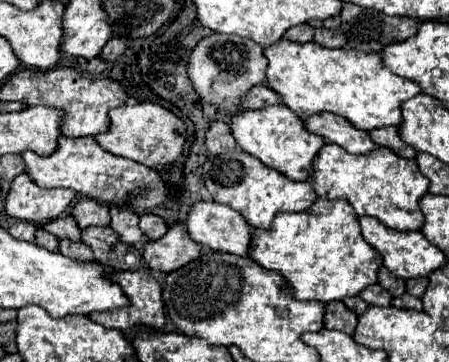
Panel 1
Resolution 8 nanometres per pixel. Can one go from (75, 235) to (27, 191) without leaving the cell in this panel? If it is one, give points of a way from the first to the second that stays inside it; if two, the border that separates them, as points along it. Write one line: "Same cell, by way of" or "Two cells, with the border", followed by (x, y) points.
Two cells, with the border (43, 226), (44, 224), (46, 224), (46, 222), (54, 221), (55, 219), (62, 217), (62, 214), (69, 213)

